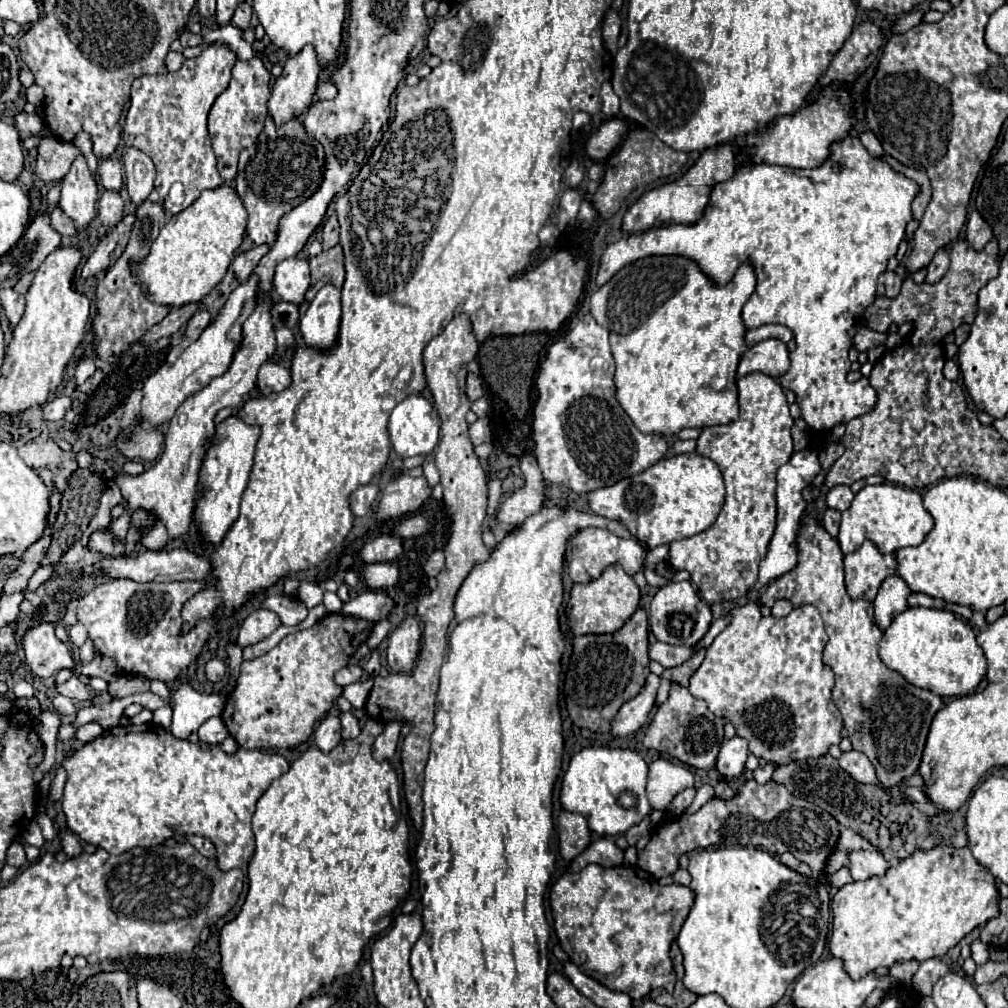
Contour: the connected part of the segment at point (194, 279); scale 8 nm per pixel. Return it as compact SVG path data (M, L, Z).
M224 184L216 190L204 190L192 206L168 220L158 238L152 242L146 258L130 262L144 296L160 306L172 308L200 302L226 276L228 266L240 248L246 218L248 214L242 200L230 186Z

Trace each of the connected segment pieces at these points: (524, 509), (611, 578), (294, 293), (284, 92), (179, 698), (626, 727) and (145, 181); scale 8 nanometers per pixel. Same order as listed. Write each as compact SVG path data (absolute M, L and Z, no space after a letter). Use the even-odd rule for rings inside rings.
M524 454L520 458L520 470L526 478L526 486L518 492L514 492L510 498L506 498L494 520L496 524L508 524L508 526L518 526L522 524L530 514L538 512L544 506L544 484L542 484L542 474L538 470L534 454Z
M620 564L608 566L598 580L588 584L574 584L570 600L566 606L566 616L572 632L580 634L614 634L624 626L624 622L638 610L640 590L632 576L628 576Z
M292 256L276 264L274 270L274 290L286 302L300 304L310 286L308 260L302 256Z
M312 44L286 60L284 72L276 78L268 100L268 110L276 124L300 116L310 106L320 72L322 66L318 66L318 56Z
M180 682L172 690L172 726L170 732L176 738L188 738L196 732L208 718L220 716L222 708L196 708L196 692L188 682Z
M650 674L646 678L646 684L644 684L642 692L618 710L618 714L616 714L616 718L610 726L610 734L614 738L634 734L636 730L642 728L642 724L648 720L648 712L654 706L658 684L660 684L660 678L656 674Z
M128 148L124 154L124 172L126 172L126 190L130 194L130 200L136 206L140 206L154 188L154 176L156 176L154 164L144 152Z

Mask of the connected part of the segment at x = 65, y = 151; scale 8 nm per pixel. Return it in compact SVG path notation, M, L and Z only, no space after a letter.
M42 138L38 146L38 160L36 160L38 178L44 182L60 182L68 174L78 154L80 154L78 148L70 142Z

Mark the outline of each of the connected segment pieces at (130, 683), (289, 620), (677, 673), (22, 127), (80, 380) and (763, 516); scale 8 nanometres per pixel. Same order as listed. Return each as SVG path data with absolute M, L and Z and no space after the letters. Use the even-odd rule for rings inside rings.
M120 676L116 682L110 684L108 692L114 696L114 698L124 698L128 694L136 694L136 692L146 692L150 686L150 680L148 678L142 678L142 676Z
M268 596L264 608L276 612L282 620L282 626L298 626L308 616L308 609L298 598L290 596Z
M698 648L698 650L692 654L692 658L686 660L682 666L674 666L674 668L664 670L664 676L666 676L668 680L674 680L674 682L682 684L682 686L688 686L690 676L698 670L698 666L702 664L704 656L706 656L706 648Z
M22 112L22 114L16 116L16 128L20 132L20 138L24 140L30 134L38 134L44 128L44 122L42 122L42 118L38 114Z
M92 358L80 360L80 364L76 366L76 386L82 386L94 372L96 372L96 366Z
M760 372L740 378L736 384L740 418L732 424L702 428L696 446L696 450L712 458L724 474L726 500L722 512L708 530L670 542L668 554L668 564L674 570L688 570L700 598L708 604L746 596L748 588L756 582L758 564L776 528L776 470L786 464L794 452L790 438L794 420L780 384ZM710 550L718 554L716 562L710 560Z

